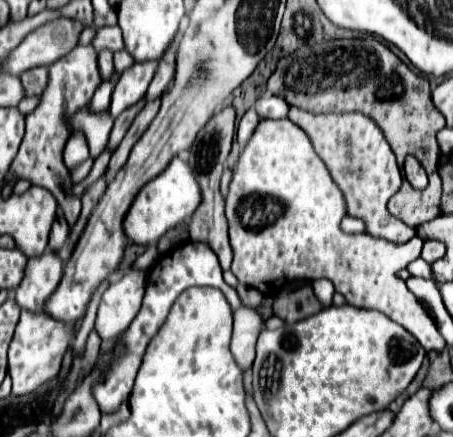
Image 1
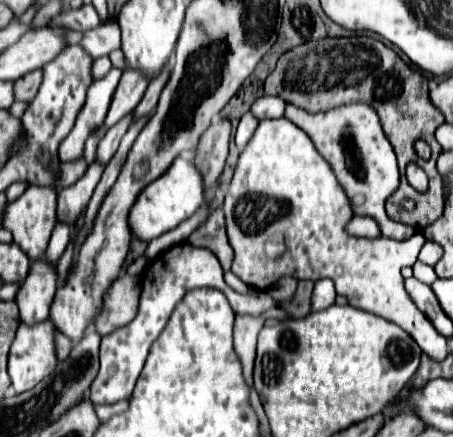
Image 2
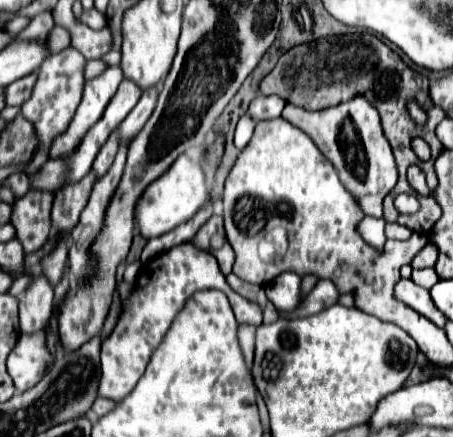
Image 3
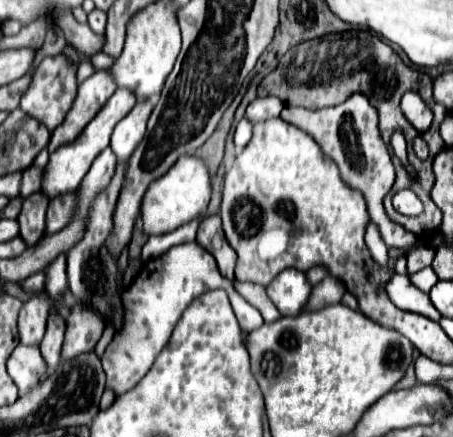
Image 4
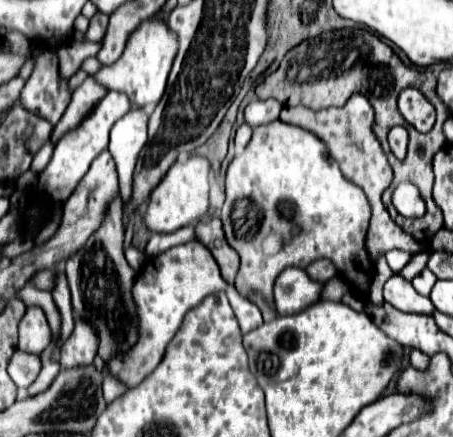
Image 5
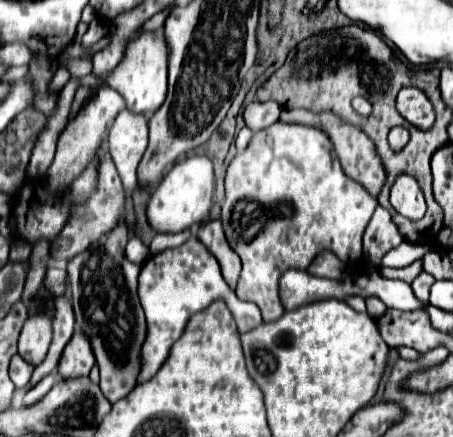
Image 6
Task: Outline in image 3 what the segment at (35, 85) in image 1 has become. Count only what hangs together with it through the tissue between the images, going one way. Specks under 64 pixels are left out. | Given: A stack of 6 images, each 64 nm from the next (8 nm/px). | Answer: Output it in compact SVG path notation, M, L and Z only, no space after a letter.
M36 72L12 82L6 88L6 104L8 106L20 106L24 100L28 100L28 96L32 96L34 84L36 84Z

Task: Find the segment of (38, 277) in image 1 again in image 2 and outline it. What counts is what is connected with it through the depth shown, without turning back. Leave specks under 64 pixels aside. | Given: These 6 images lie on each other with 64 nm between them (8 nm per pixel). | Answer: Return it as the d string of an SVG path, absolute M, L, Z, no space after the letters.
M44 258L32 262L30 272L16 294L20 318L26 324L36 324L48 318L50 304L56 294L56 278L56 268L52 268L52 264L44 264Z

